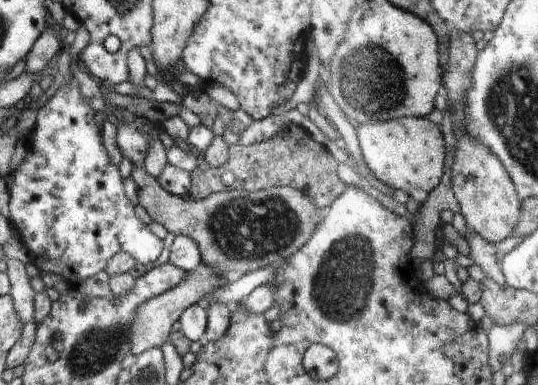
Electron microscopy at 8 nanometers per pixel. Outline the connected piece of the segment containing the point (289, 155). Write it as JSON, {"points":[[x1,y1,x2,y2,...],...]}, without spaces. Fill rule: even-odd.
{"points":[[288,123,272,138,251,145,229,145,228,160,219,167,206,168,197,174,190,187,189,194,194,201,203,199,212,193,230,189,244,189,249,193,266,190,272,184,288,184,305,193,310,200,316,202,318,208,325,210,333,200,337,199,348,187,338,177,338,163,326,146,314,141,314,136,300,125],[222,174,234,174,234,182,226,186,222,182]]}

